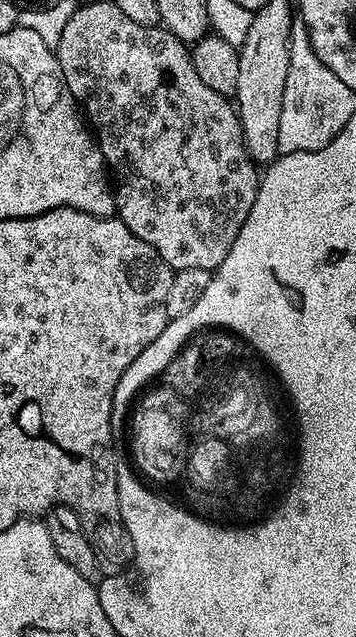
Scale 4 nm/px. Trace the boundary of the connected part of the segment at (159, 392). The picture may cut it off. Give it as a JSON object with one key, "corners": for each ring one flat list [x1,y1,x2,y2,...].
{"corners":[[158,383,146,389,145,395,134,405,130,413,130,463,136,473,156,489,165,484,175,472,179,472,179,462,183,462,183,456,185,456,183,454,185,446,181,446,181,424,189,422,191,416,187,414,189,414,189,408,173,400,173,390]]}

